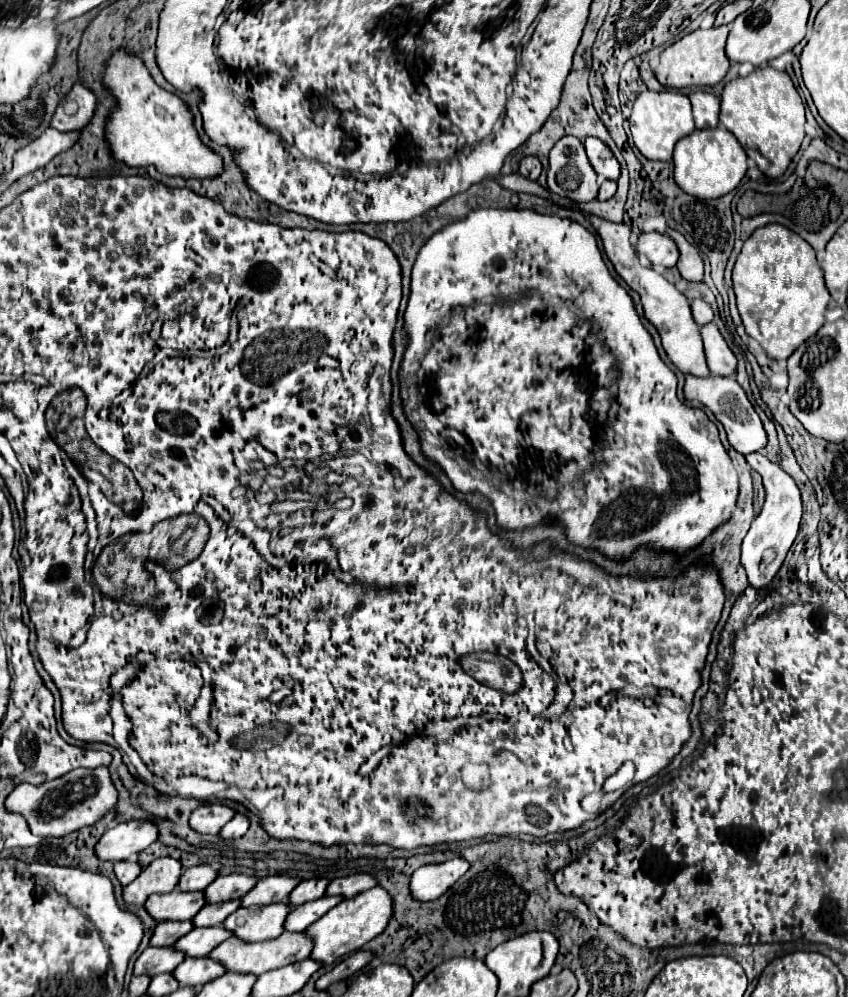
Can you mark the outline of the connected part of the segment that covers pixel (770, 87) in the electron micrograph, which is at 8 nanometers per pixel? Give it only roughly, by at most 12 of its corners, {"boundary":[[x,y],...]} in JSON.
{"boundary":[[757,68],[725,84],[719,122],[767,178],[805,136],[785,72]]}

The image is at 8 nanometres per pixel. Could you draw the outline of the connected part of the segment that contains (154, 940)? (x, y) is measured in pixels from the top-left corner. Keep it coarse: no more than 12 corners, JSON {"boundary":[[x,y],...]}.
{"boundary":[[189,922],[157,924],[151,946],[173,946],[193,926]]}

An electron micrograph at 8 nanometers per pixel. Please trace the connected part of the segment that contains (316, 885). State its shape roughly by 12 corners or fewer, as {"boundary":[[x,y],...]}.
{"boundary":[[329,880],[299,882],[289,894],[291,908],[321,898]]}

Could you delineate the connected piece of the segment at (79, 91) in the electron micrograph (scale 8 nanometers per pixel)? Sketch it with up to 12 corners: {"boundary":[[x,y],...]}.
{"boundary":[[75,84],[59,102],[51,128],[83,128],[97,96]]}

